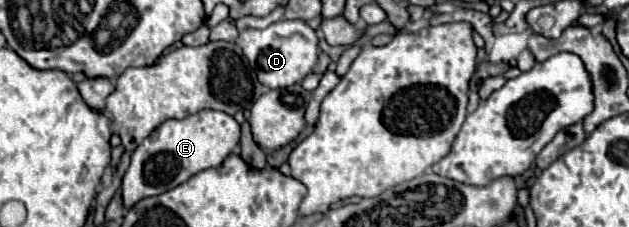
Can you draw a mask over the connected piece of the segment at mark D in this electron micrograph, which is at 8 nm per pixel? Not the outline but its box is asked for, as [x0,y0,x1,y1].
[236,21,318,89]

